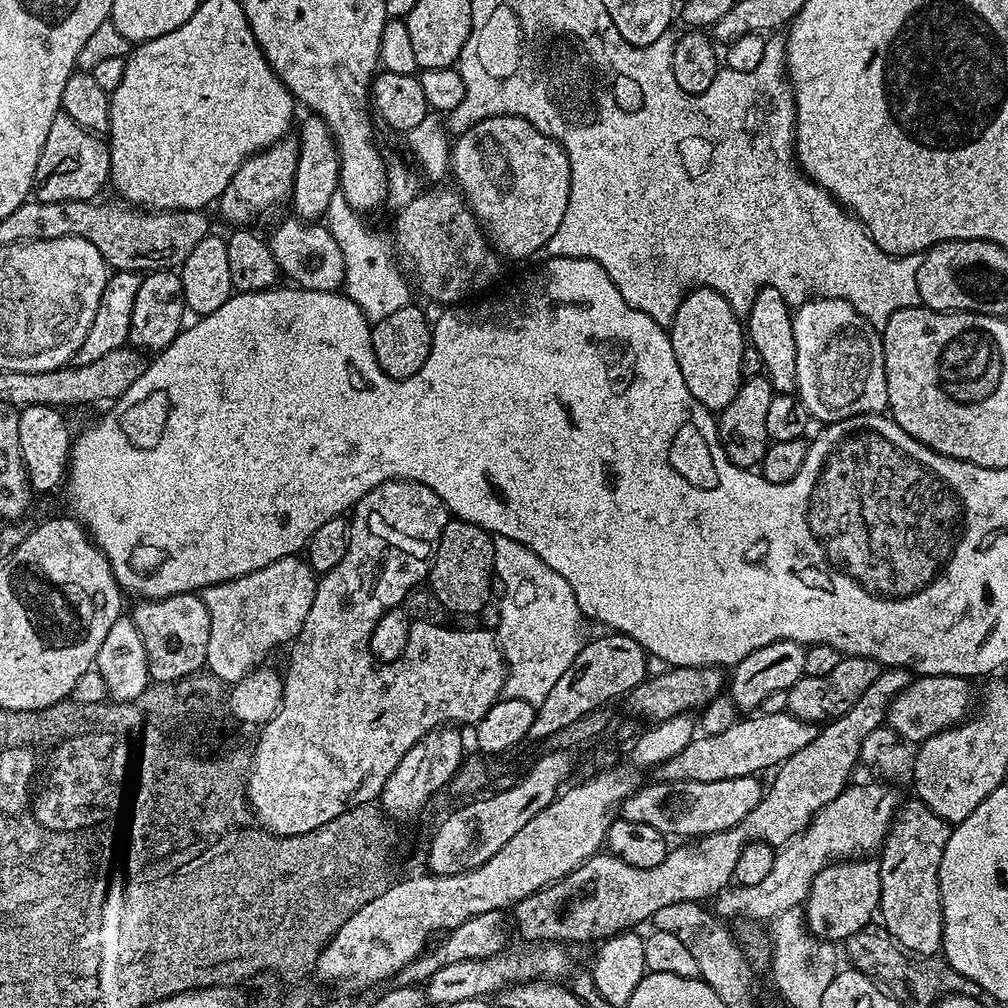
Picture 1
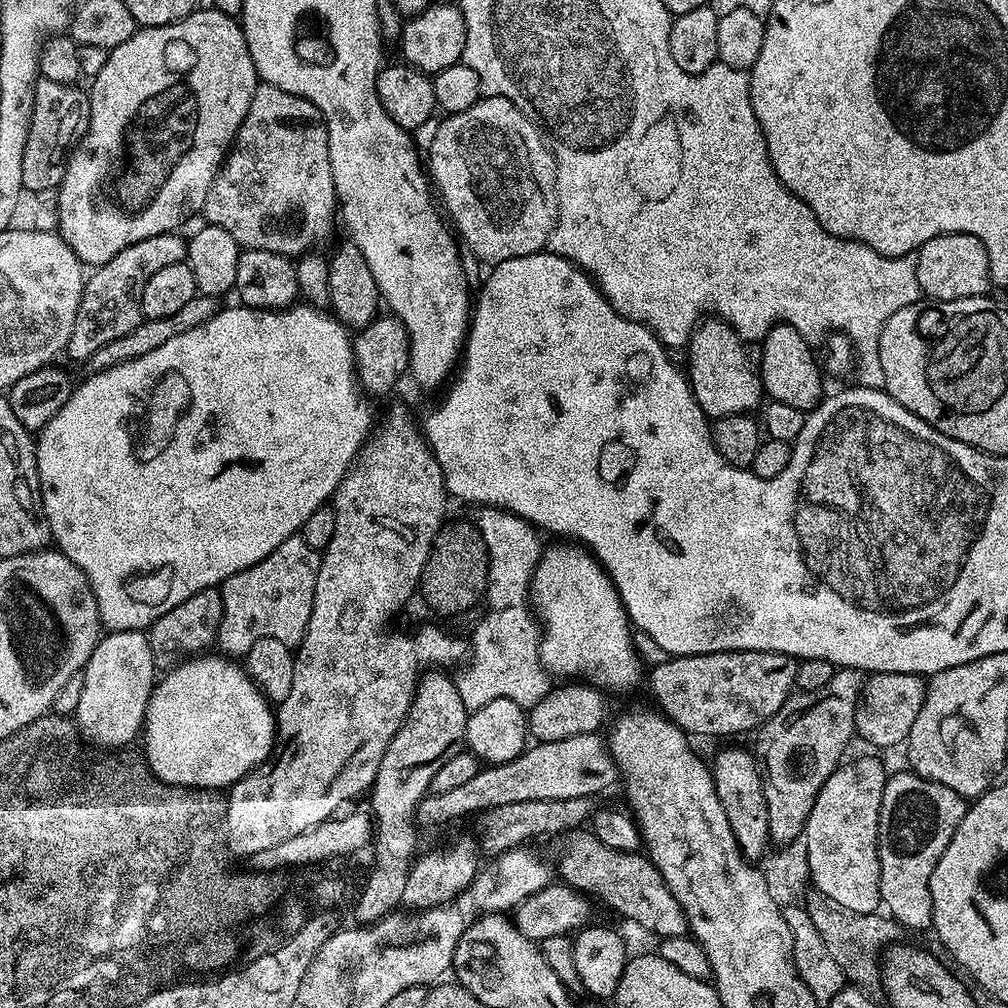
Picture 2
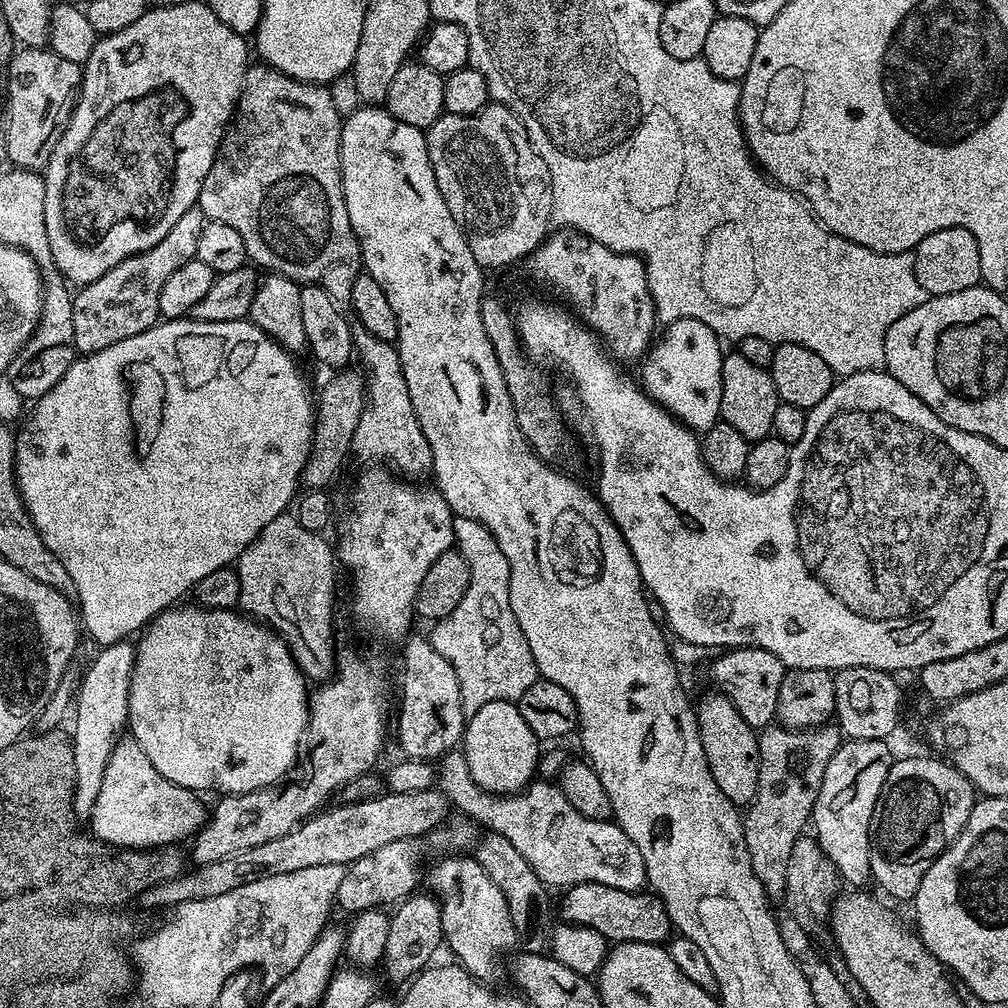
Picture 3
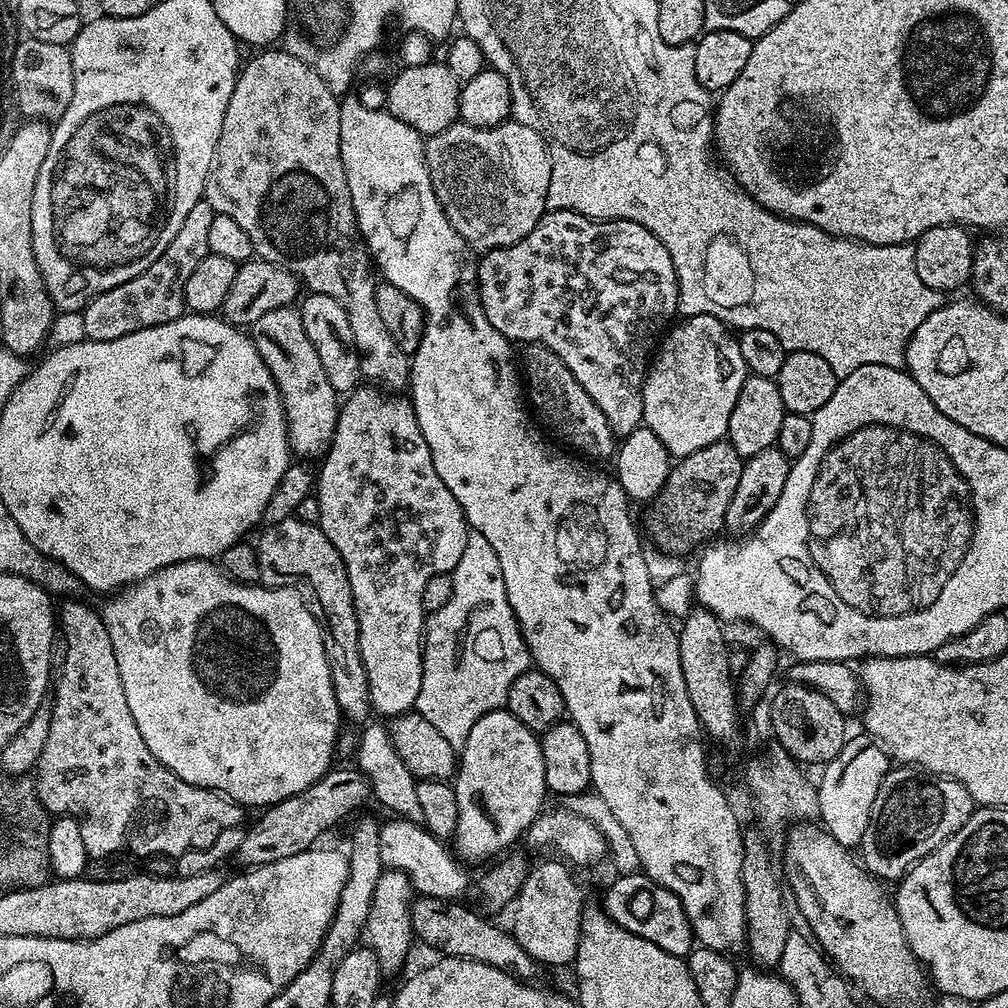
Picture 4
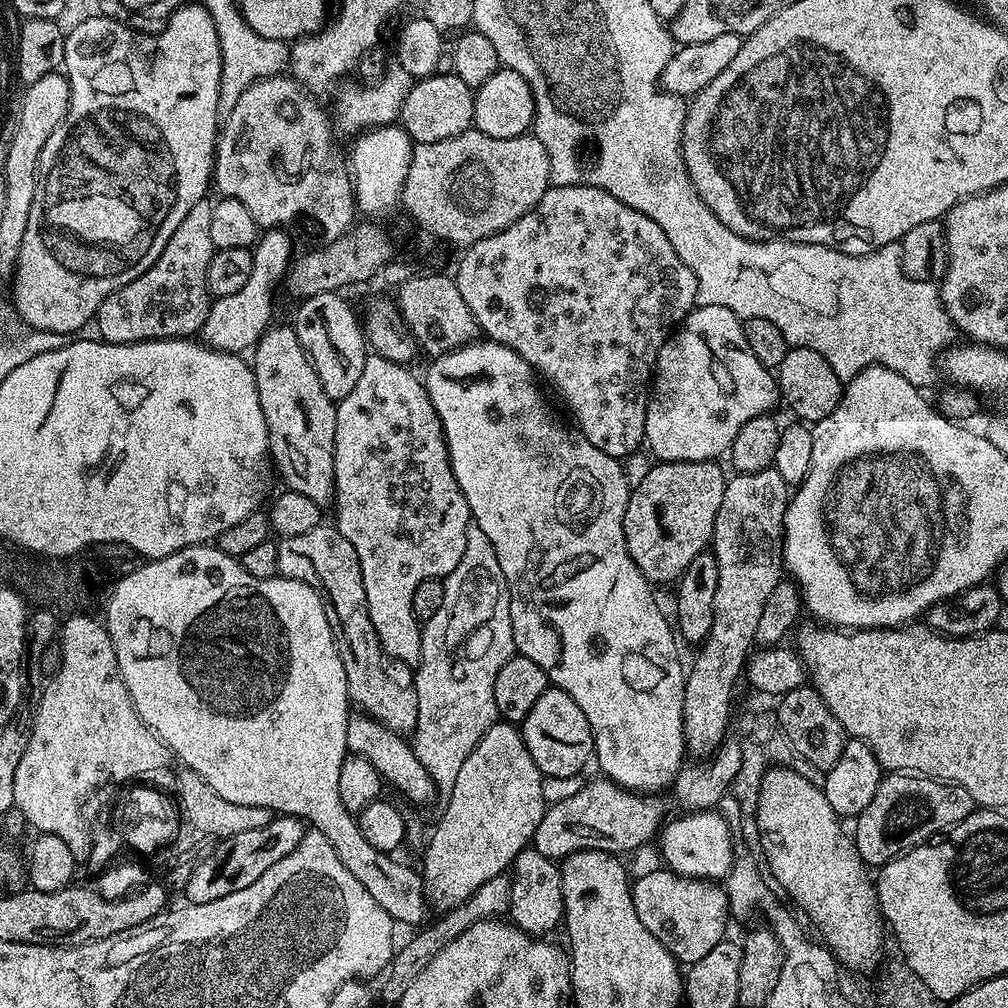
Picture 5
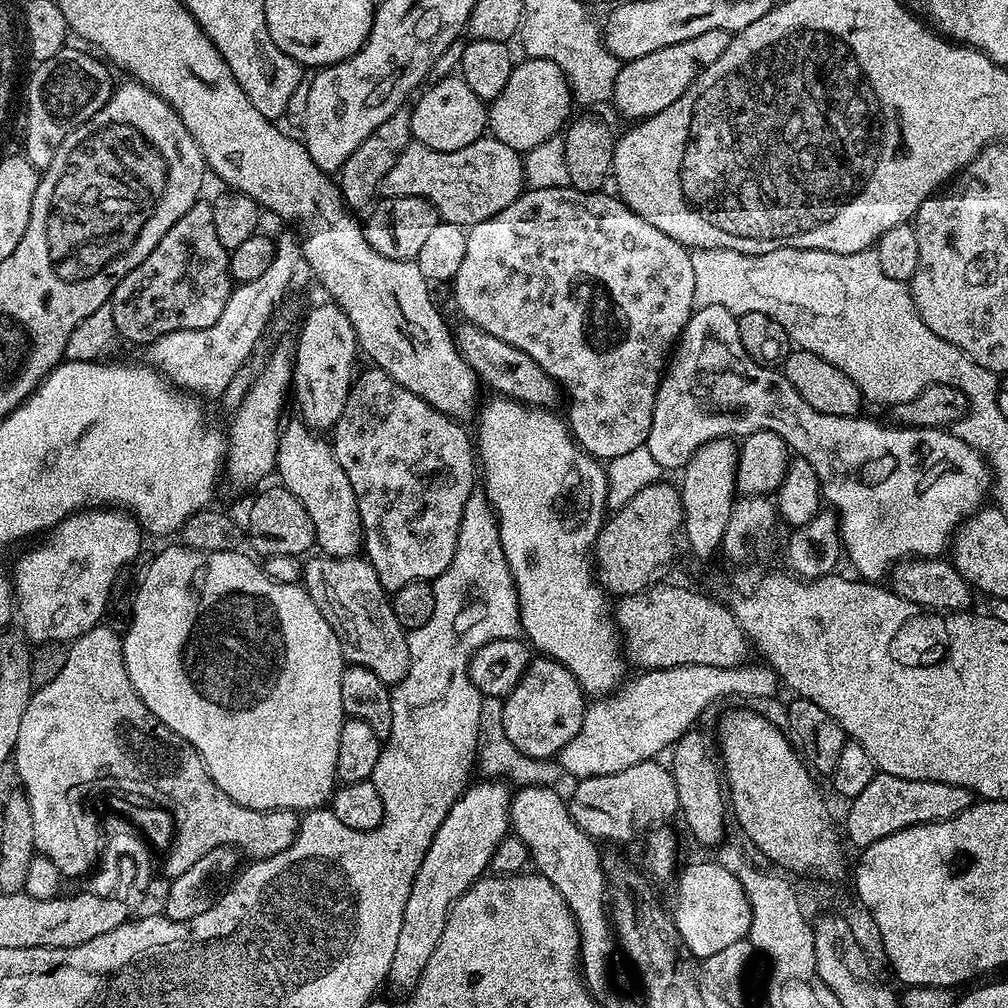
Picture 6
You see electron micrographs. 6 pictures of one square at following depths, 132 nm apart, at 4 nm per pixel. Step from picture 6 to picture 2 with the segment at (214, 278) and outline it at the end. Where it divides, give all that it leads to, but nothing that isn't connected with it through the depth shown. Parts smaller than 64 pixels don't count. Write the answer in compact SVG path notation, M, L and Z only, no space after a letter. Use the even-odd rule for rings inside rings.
M170 231L154 238L142 238L142 242L134 242L114 254L110 262L99 265L93 271L96 273L85 279L82 302L78 306L78 318L74 318L74 330L70 330L66 356L86 362L95 352L102 350L102 346L114 342L114 338L122 338L122 334L130 334L130 330L145 319L140 303L146 282L150 282L158 270L181 263L188 255L188 240L176 235L180 234Z

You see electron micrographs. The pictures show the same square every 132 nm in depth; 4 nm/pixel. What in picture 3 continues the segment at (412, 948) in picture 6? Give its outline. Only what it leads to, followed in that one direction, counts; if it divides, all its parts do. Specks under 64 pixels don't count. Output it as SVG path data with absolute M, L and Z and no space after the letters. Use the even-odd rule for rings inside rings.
M499 700L486 702L482 710L471 713L467 717L462 751L466 762L470 762L470 774L474 774L474 782L478 782L482 790L493 792L496 796L510 796L514 792L523 792L529 784L533 783L540 767L542 741L536 737L534 730L530 730L530 726L526 726L526 718L522 718L519 707L513 701Z

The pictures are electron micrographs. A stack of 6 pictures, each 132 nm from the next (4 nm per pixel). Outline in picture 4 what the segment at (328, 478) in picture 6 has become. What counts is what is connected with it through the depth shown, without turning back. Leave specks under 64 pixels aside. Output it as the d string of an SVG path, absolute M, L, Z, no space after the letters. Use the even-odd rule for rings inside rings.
M287 306L262 314L258 322L250 325L250 335L280 391L291 455L296 458L323 457L334 438L340 404L338 393L322 368L318 350L306 334L301 309Z

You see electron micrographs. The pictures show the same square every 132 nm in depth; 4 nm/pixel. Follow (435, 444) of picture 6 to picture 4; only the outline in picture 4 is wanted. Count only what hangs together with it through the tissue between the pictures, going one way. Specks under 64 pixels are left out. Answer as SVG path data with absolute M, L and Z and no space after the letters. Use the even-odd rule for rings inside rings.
M360 386L347 397L348 401L340 404L340 413L336 419L336 429L332 444L322 457L324 465L318 468L318 475L314 485L314 495L320 507L319 528L334 542L334 550L342 558L346 566L346 578L350 578L350 594L354 594L354 610L358 618L358 650L363 668L366 670L369 707L376 713L391 718L400 716L404 712L411 711L417 702L418 692L422 686L422 674L424 673L424 629L426 627L426 613L422 606L422 586L430 582L430 578L450 574L458 566L458 558L462 558L462 549L466 546L466 538L470 531L470 525L462 506L446 490L446 482L438 478L438 470L434 470L434 462L430 458L430 446L426 444L426 438L422 438L422 430L418 426L416 411L412 408L411 399L400 394L389 394L375 386Z

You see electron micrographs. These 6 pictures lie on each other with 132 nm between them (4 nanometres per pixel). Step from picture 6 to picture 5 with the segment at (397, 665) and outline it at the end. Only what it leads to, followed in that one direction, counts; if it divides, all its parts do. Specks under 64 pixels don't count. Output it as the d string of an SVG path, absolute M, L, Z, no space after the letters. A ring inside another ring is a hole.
M321 522L314 530L306 530L306 534L285 536L276 545L278 550L278 573L285 580L297 580L310 586L320 595L322 606L326 610L326 618L332 627L332 633L338 646L338 654L342 658L342 666L346 670L346 686L349 701L359 711L367 712L378 722L382 722L390 730L401 734L413 731L418 722L418 698L415 687L399 688L388 673L386 655L378 642L378 634L374 634L374 622L370 622L370 610L366 606L366 589L362 586L362 566L358 566L358 554L354 554L354 546L342 538L342 534L328 522Z

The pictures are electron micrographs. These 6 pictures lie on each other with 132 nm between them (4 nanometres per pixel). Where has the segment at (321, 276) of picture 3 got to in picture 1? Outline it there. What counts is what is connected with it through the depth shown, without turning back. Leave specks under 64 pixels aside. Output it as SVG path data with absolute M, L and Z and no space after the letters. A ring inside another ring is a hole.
M285 138L276 144L270 145L262 152L249 156L246 162L238 168L238 174L230 178L230 186L220 195L218 207L228 220L233 220L233 225L248 226L251 220L264 216L275 204L287 205L292 198L295 168L298 166L299 150L297 141Z

